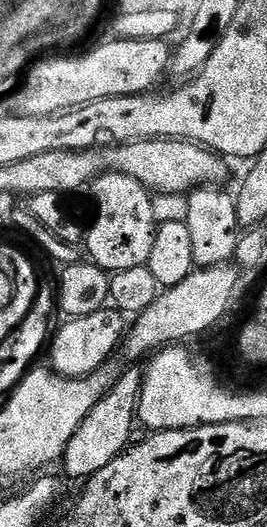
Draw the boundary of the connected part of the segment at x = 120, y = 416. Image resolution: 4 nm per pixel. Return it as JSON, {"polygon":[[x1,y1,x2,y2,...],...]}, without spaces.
{"polygon":[[125,370,122,378,110,389,110,393,106,393,106,397,102,397,102,401,98,401,98,405,94,405,94,409,88,414,86,421,82,421,82,425,78,425,78,433,74,433,74,437,70,437,62,456,64,471,70,478,87,481,94,473,98,473,98,469,106,469,106,465,110,465,110,461,114,461,114,457,118,457,123,451,128,450,134,439,132,423,134,427,138,419,141,382,142,375,139,370]]}

